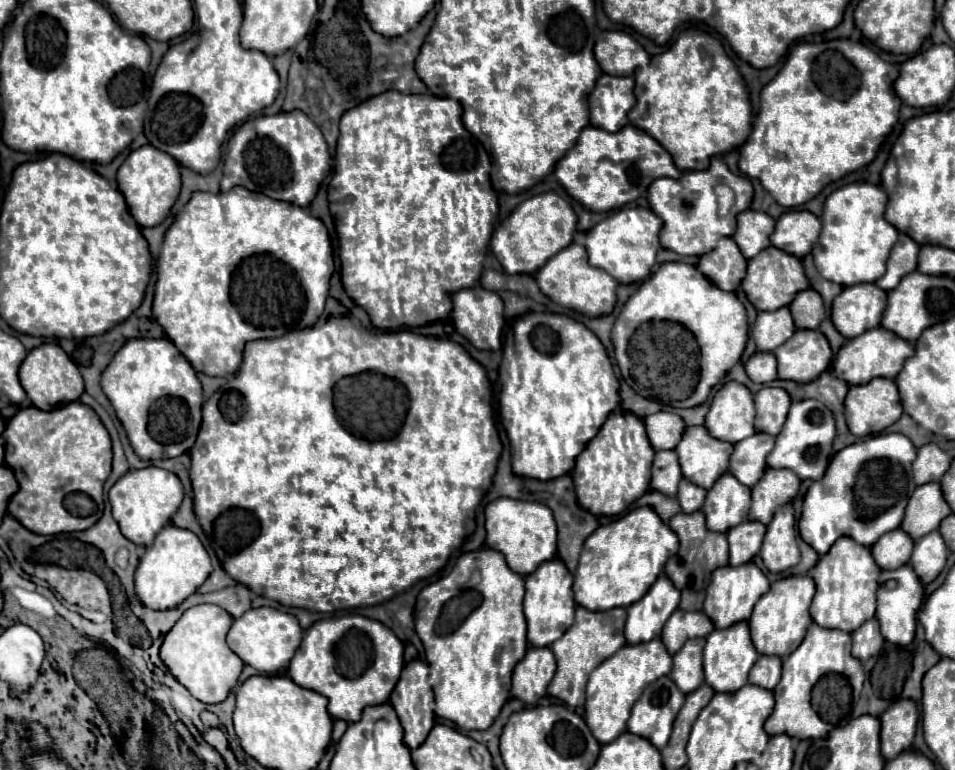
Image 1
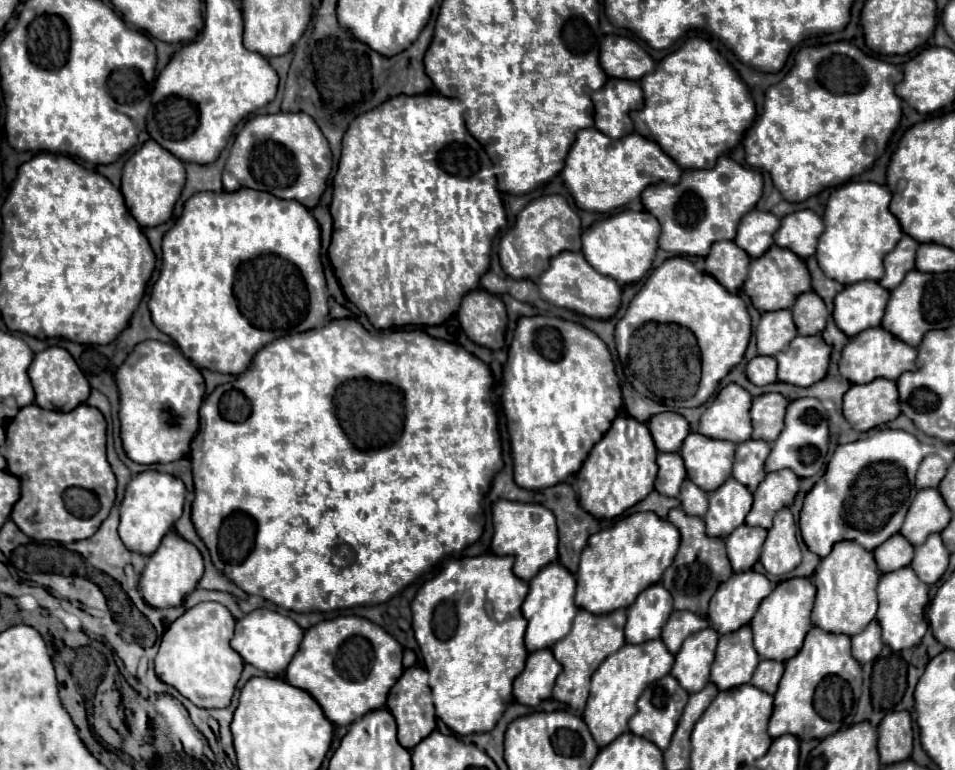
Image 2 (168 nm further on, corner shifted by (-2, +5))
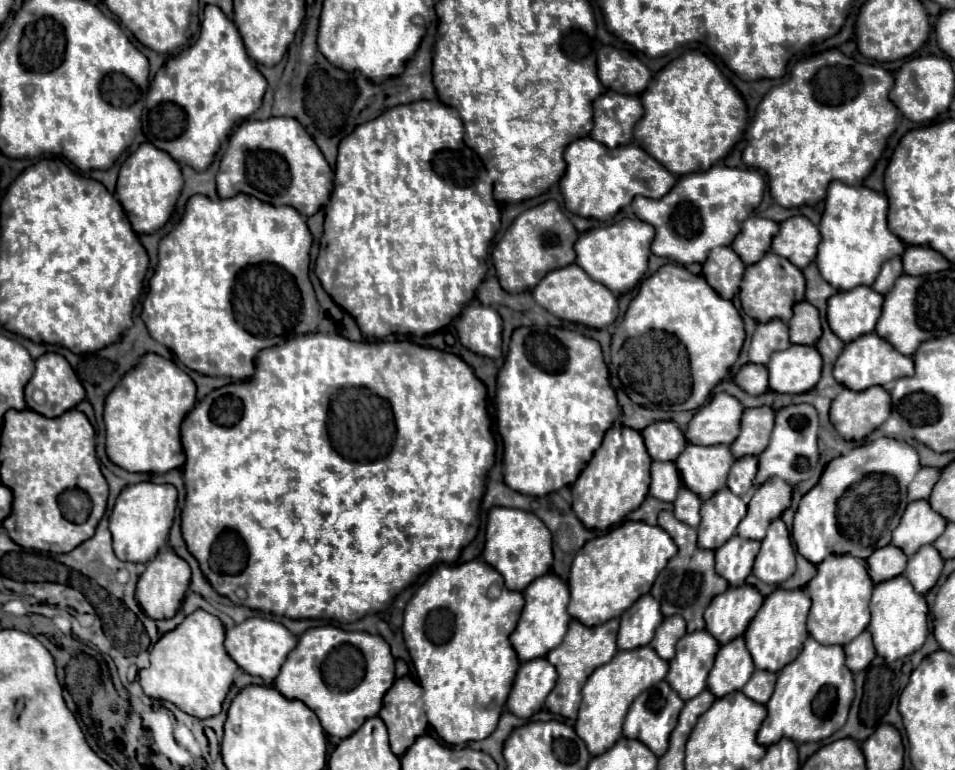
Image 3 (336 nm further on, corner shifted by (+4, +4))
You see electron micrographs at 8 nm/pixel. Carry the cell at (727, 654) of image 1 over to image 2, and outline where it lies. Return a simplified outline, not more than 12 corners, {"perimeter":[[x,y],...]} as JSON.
{"perimeter":[[751,627],[719,637],[711,681],[719,691],[751,681],[759,655]]}

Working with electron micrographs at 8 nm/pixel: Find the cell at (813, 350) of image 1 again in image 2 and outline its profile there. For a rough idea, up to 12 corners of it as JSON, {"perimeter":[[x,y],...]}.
{"perimeter":[[797,337],[777,355],[781,383],[809,387],[827,375],[831,347]]}

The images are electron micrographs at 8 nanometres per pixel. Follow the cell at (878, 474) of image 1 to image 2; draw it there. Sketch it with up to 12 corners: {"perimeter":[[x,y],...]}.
{"perimeter":[[881,429],[839,445],[799,531],[825,557],[897,535],[925,453]]}

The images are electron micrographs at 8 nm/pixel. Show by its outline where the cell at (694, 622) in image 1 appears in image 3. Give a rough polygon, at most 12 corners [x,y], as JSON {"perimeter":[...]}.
{"perimeter":[[669,616],[655,632],[651,648],[675,656],[677,640],[687,632],[683,616]]}

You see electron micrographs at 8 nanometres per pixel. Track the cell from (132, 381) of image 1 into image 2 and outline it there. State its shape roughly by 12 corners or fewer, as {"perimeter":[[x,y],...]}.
{"perimeter":[[143,341],[115,375],[121,441],[141,465],[189,455],[205,385]]}

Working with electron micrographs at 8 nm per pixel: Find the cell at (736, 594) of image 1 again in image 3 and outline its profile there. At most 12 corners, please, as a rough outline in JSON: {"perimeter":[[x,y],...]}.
{"perimeter":[[751,584],[729,586],[705,610],[705,630],[727,644],[763,604]]}

